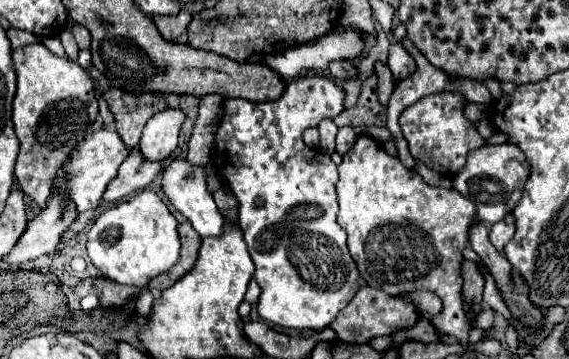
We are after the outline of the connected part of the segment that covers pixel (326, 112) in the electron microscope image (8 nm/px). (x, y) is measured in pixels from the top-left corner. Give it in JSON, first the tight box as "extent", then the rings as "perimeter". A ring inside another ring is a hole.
{"extent":[213,76,359,332],"perimeter":[[[323,76],[291,82],[285,94],[273,102],[227,98],[215,132],[213,162],[217,174],[227,178],[227,186],[239,200],[239,228],[255,264],[255,280],[261,286],[257,306],[259,316],[289,330],[321,332],[359,290],[359,270],[347,250],[347,234],[335,220],[335,184],[339,180],[337,166],[327,154],[317,148],[309,148],[301,138],[305,128],[317,126],[323,118],[339,116],[343,112],[343,98],[343,90]]]}

